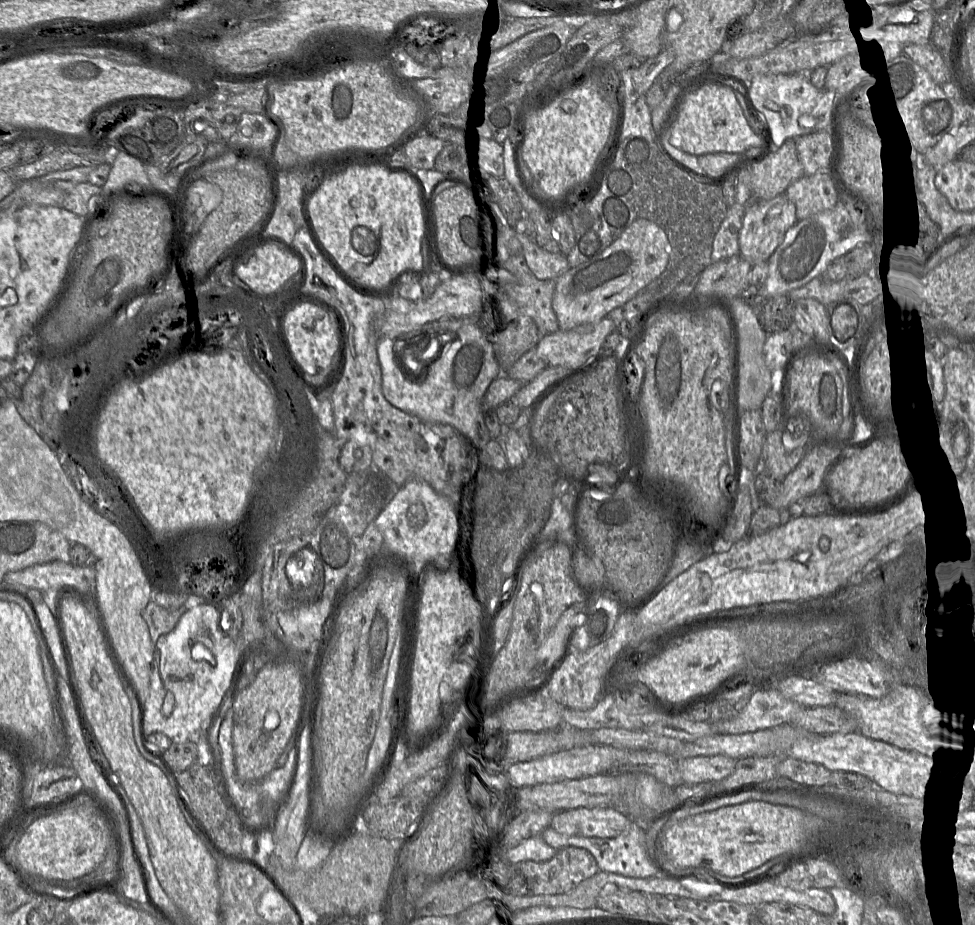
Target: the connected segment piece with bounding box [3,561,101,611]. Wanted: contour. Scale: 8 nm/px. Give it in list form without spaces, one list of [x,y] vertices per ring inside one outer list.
[[[53,561],[45,564],[30,566],[23,570],[9,572],[4,576],[3,584],[7,584],[4,591],[30,597],[26,590],[36,589],[40,592],[55,590],[55,601],[68,596],[76,596],[84,600],[97,610],[101,607],[95,592],[95,571],[93,567],[78,567],[72,563]]]

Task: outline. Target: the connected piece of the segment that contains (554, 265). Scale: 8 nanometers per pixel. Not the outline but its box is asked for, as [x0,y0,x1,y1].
[518,234,570,279]

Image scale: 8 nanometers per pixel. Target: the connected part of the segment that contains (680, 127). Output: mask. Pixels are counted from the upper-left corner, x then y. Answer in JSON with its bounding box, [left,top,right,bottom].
[668,84,767,156]

